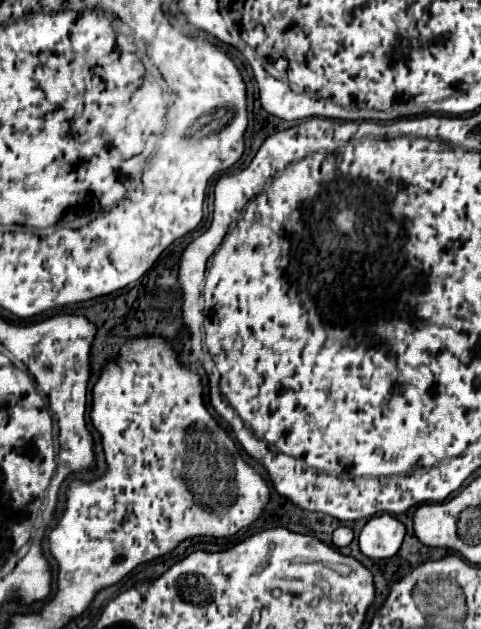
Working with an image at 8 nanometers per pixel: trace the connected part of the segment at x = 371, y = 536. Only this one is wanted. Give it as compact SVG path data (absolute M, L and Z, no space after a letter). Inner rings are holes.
M390 514L374 516L366 522L360 532L360 550L364 556L382 560L394 556L404 540L406 528L400 520Z

